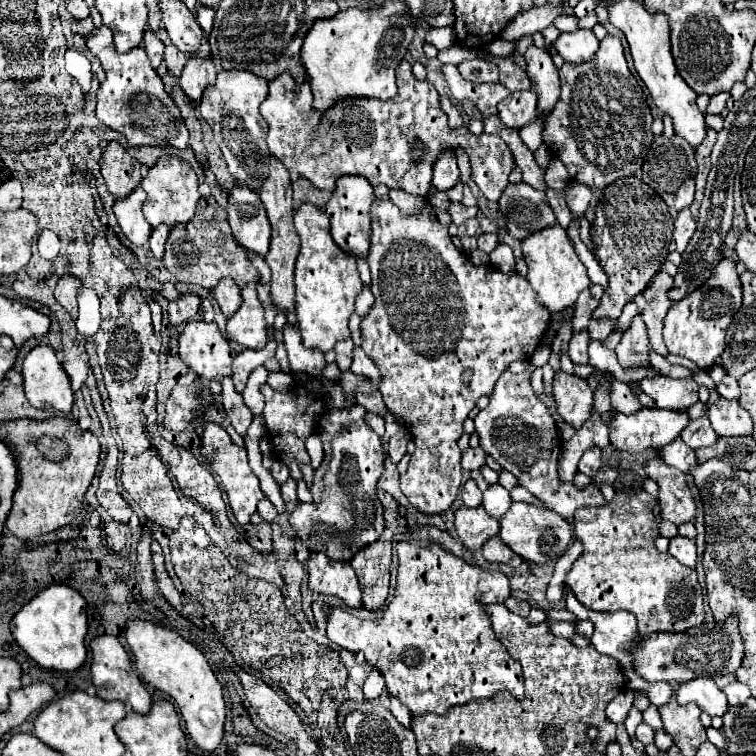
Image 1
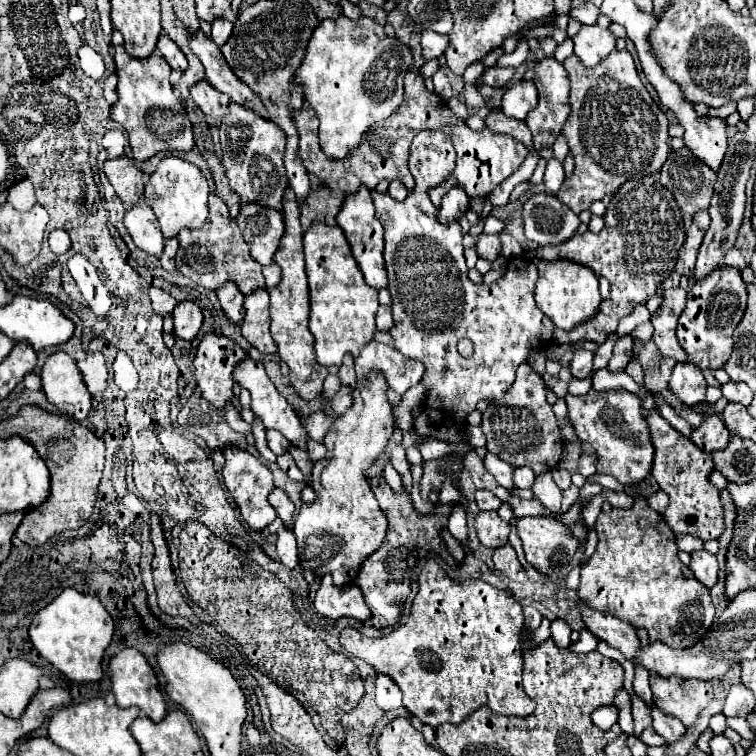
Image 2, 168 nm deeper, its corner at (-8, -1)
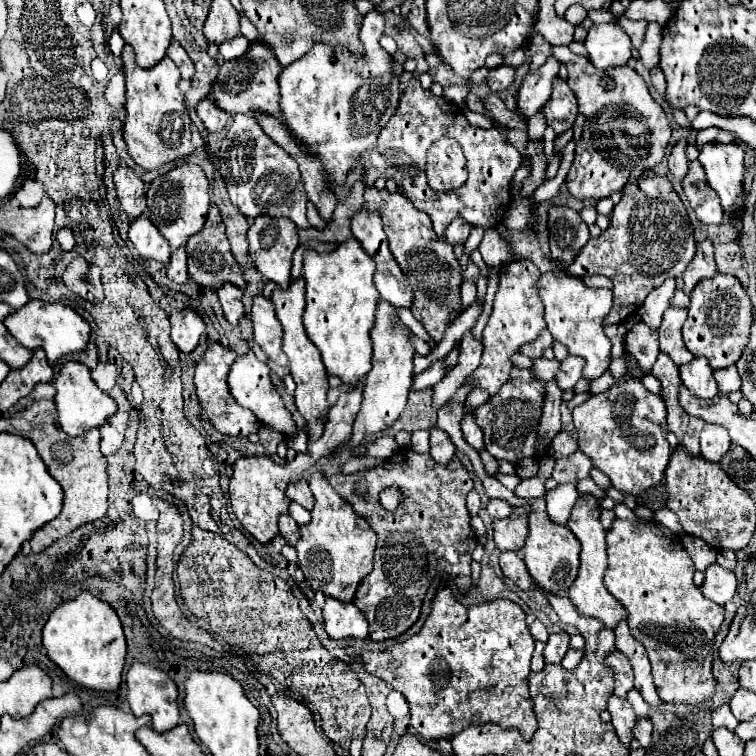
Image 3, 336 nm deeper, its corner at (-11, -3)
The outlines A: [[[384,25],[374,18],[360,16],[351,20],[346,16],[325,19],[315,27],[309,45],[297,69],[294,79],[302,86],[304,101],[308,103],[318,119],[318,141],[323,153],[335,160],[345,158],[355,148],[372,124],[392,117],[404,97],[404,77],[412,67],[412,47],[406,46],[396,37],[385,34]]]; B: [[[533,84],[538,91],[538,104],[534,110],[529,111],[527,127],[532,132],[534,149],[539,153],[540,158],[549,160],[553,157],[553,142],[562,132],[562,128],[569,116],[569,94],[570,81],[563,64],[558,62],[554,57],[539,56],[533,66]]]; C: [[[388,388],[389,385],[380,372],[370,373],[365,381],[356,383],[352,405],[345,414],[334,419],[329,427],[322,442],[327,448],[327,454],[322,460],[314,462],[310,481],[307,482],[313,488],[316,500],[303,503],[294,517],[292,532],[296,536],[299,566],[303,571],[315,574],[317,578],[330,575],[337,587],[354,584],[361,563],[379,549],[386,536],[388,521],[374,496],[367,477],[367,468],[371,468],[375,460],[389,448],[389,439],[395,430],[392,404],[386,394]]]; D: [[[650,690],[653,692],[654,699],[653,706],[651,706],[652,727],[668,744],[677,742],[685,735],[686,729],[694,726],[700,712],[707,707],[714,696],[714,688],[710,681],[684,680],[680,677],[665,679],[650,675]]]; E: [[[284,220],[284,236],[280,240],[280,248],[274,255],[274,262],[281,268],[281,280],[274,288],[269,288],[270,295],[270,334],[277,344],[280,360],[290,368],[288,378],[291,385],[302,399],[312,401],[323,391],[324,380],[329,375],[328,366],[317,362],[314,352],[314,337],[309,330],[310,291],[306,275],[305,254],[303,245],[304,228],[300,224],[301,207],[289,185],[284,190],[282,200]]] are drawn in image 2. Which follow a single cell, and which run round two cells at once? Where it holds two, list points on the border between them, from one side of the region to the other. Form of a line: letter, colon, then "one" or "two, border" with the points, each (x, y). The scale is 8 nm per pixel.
A: one
B: one
C: one
D: two, border (653, 706), (655, 705), (661, 711), (674, 715), (686, 728)
E: one

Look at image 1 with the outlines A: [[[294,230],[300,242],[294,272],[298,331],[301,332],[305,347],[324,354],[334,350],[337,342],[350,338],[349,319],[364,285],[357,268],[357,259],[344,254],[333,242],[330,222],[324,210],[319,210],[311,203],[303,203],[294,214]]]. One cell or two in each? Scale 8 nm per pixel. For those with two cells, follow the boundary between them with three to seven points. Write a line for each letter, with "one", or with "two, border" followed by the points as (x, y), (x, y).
A: one

